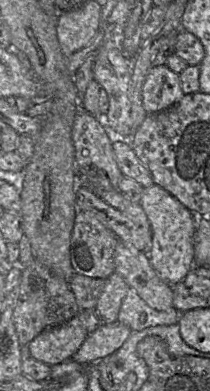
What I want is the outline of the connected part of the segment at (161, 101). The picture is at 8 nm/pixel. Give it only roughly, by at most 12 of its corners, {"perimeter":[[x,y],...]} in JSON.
{"perimeter":[[155,66],[143,83],[148,114],[171,107],[183,95],[179,74]]}

